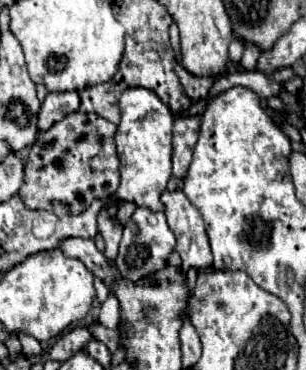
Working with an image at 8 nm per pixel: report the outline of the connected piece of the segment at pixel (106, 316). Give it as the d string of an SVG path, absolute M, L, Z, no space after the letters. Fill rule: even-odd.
M109 290L107 300L101 304L101 312L99 312L99 324L103 324L105 328L117 328L119 324L119 314L121 314L121 306L117 296Z

